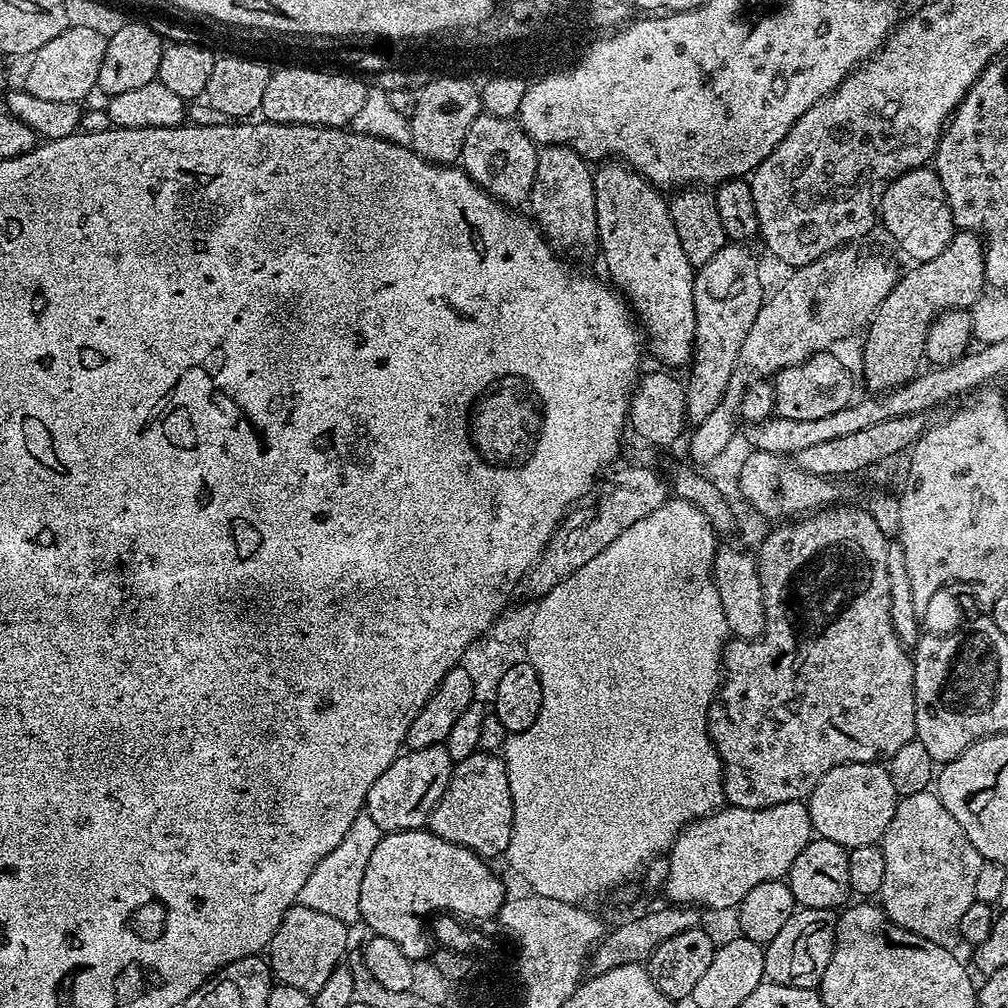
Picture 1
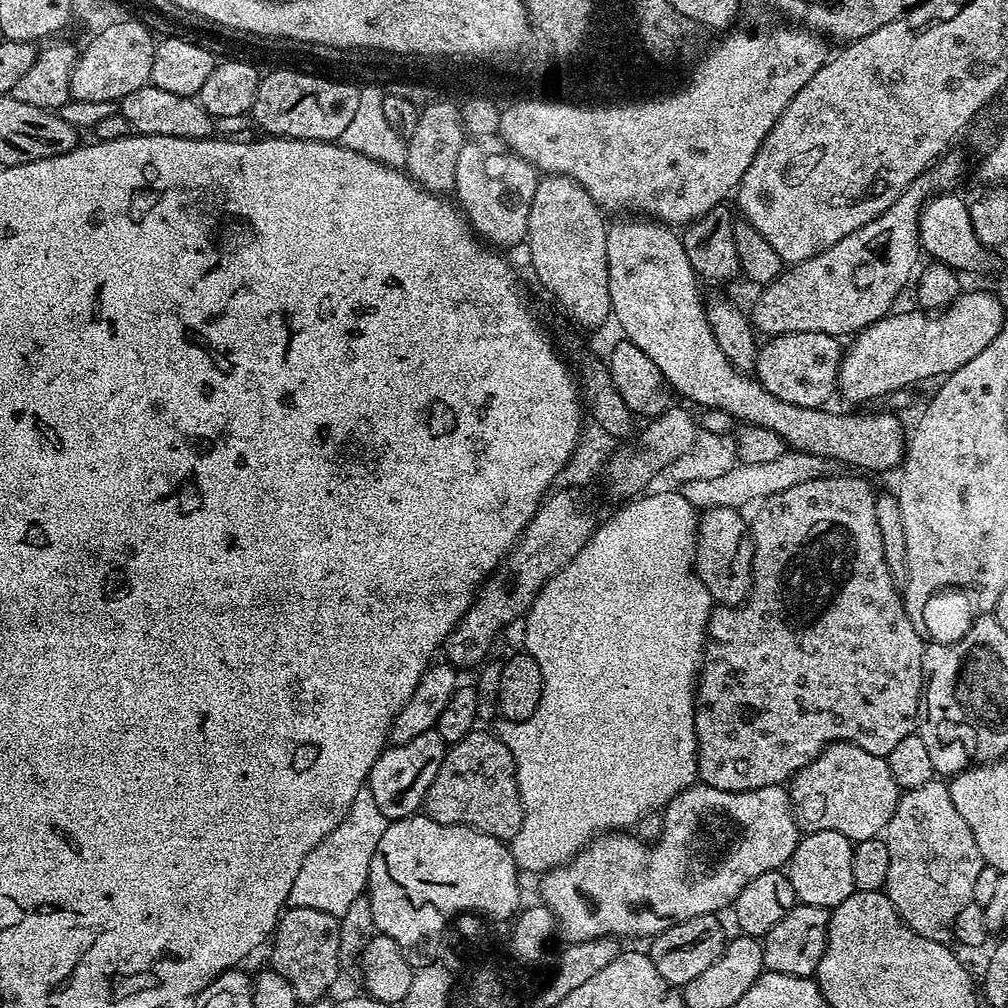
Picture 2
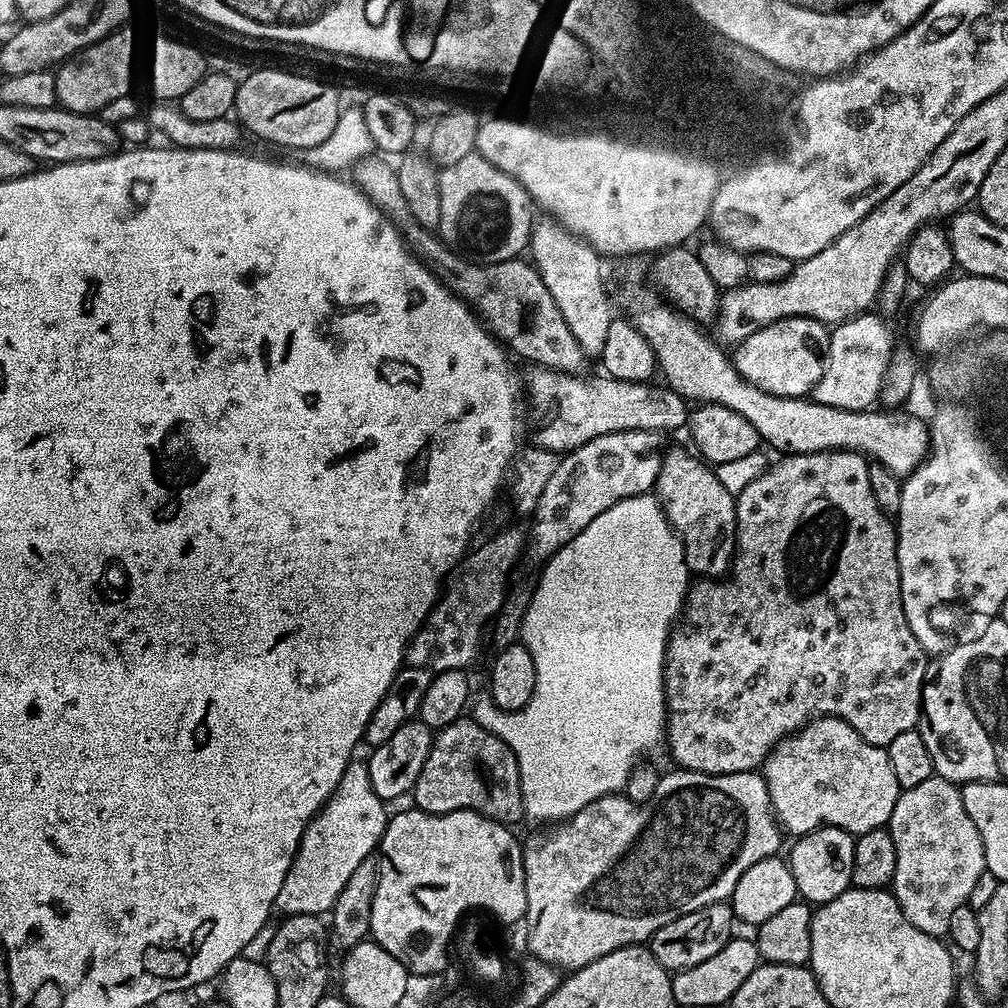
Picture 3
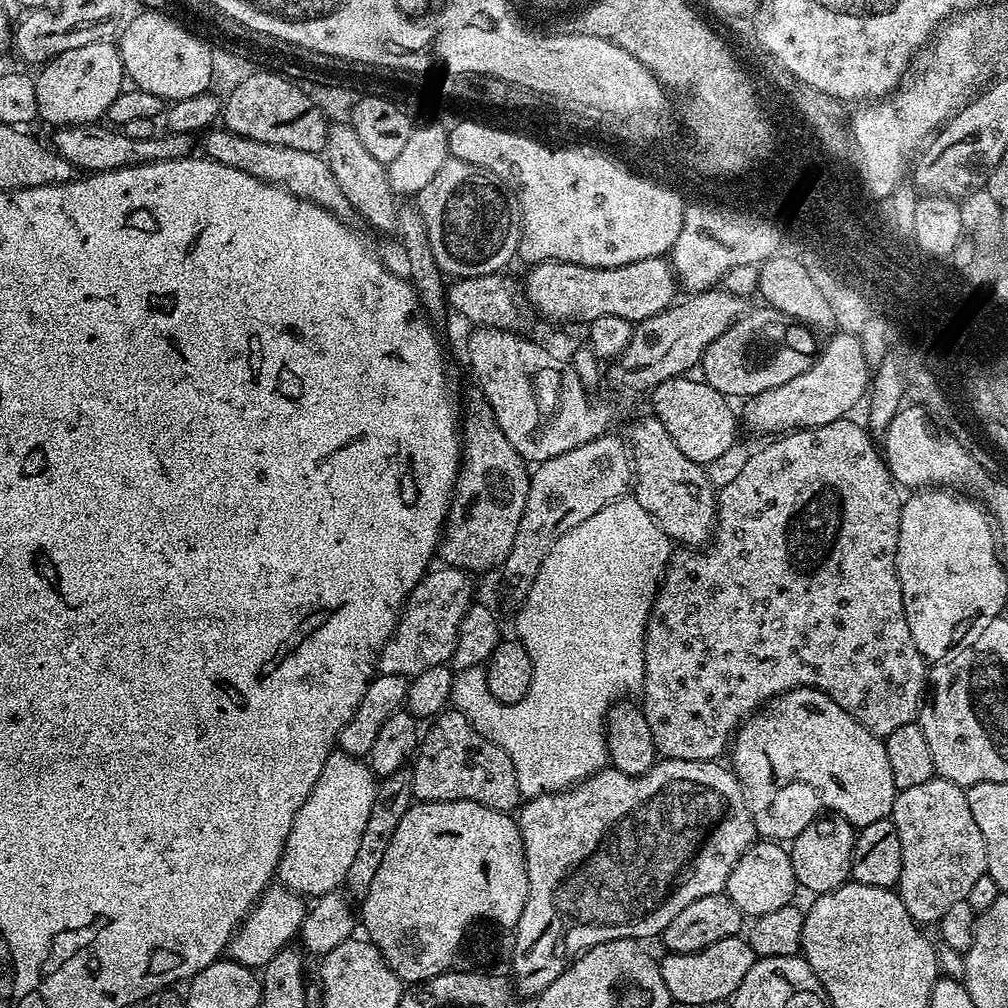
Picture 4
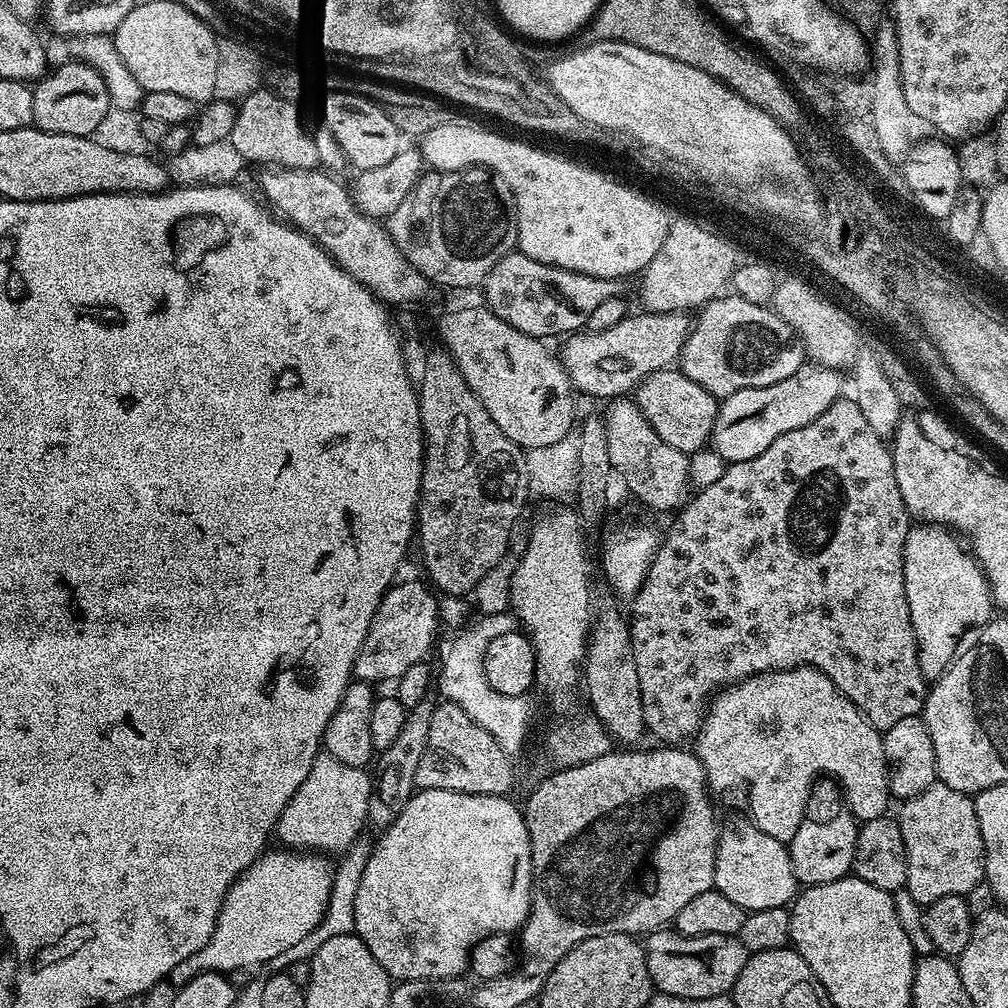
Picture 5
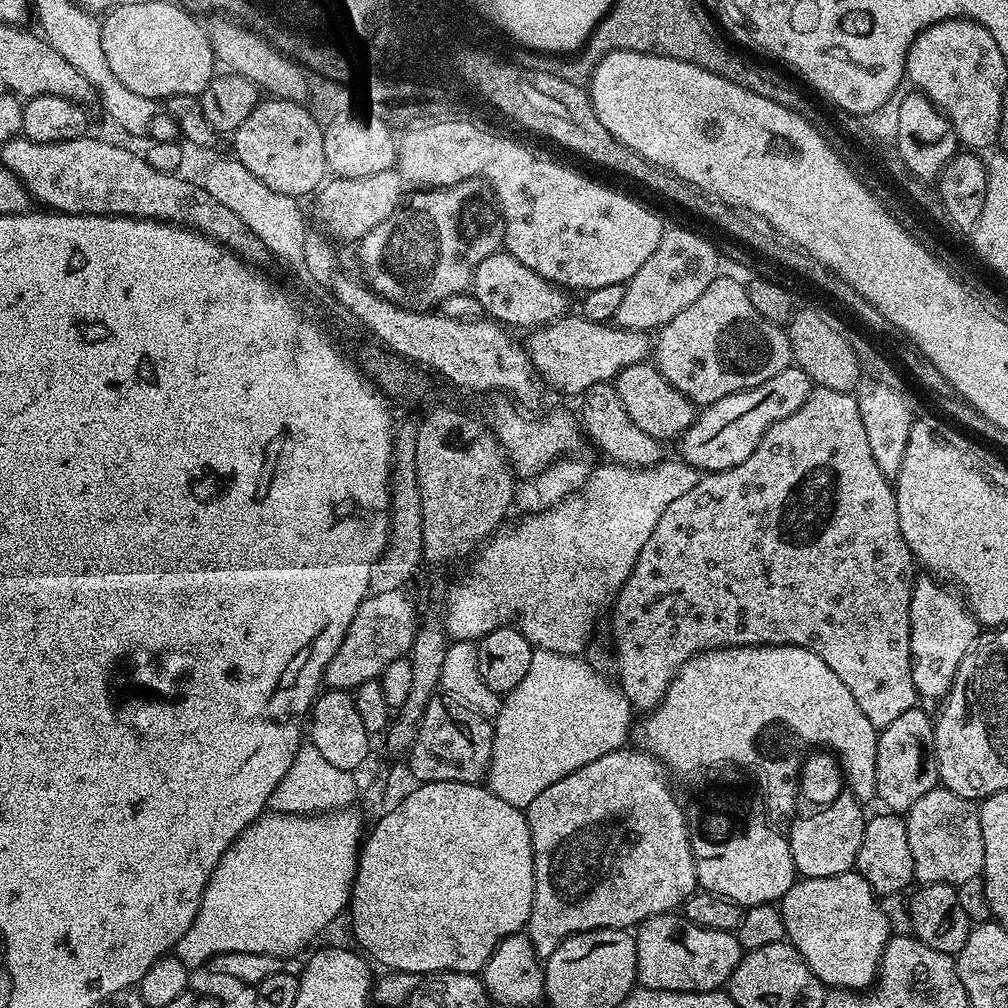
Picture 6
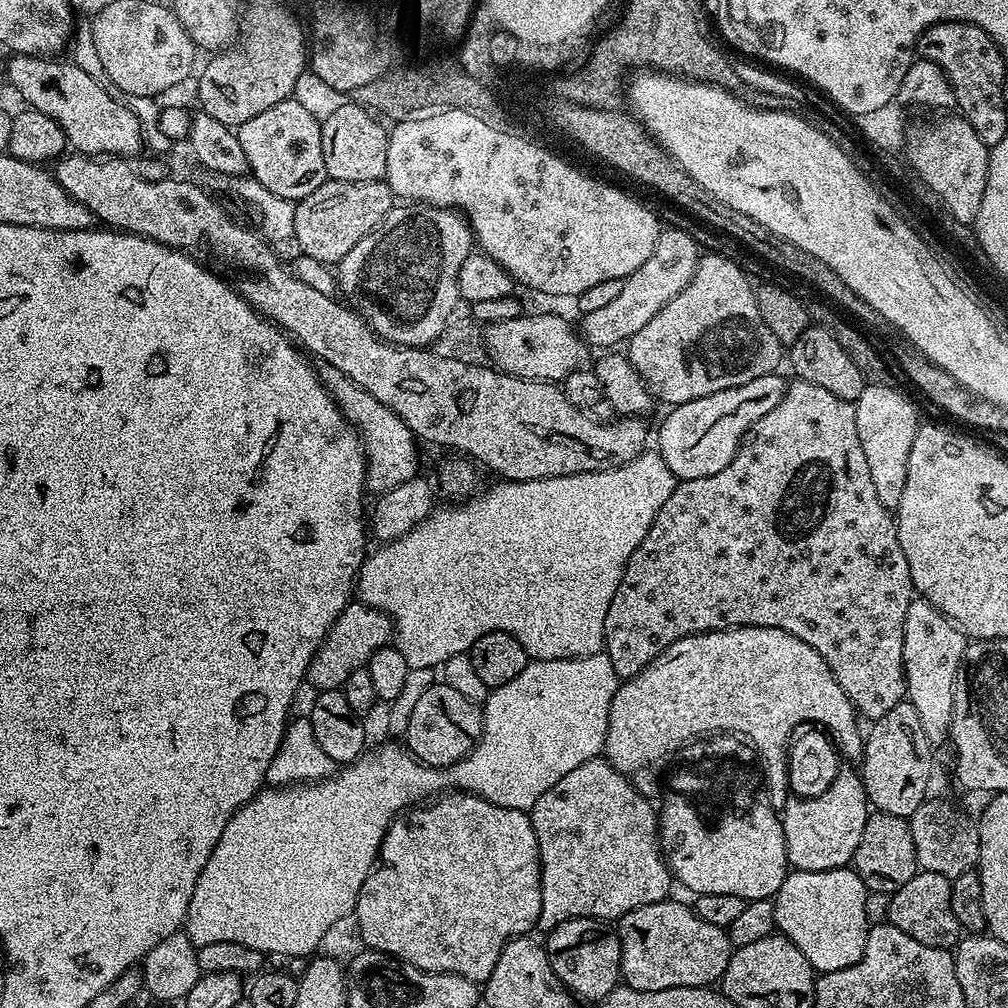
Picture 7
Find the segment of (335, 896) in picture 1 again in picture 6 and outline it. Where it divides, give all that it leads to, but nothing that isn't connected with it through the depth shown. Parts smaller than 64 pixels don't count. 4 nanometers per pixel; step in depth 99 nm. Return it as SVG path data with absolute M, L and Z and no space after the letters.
M310 742L301 743L298 754L294 754L294 762L290 770L286 770L286 778L278 782L274 794L270 794L268 808L274 812L285 812L295 816L314 816L322 812L343 810L353 803L358 796L357 777L346 770L338 770L318 751L318 746Z

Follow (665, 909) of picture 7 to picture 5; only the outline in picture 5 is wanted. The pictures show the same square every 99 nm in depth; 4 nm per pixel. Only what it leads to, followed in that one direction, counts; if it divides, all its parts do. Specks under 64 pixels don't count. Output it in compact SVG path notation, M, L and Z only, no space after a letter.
M657 930L647 933L643 945L653 989L665 996L691 1000L729 995L750 955L739 936L726 934L683 936L675 930Z

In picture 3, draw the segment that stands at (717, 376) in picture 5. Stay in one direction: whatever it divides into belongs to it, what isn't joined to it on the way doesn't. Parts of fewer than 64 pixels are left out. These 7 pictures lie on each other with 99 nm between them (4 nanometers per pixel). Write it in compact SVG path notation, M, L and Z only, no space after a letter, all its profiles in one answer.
M786 318L750 334L738 345L735 345L730 359L732 365L758 390L775 396L807 397L822 378L826 367L828 350L829 325L814 318Z

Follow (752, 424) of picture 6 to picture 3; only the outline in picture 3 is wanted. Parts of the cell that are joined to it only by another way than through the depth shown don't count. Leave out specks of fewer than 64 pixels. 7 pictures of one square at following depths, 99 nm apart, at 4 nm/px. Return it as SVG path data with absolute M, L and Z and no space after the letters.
M869 310L850 320L843 320L831 329L826 367L814 389L814 399L820 404L859 414L871 409L879 401L880 387L883 386L883 376L891 362L894 343L891 326L883 320L883 315L875 316L874 313Z

